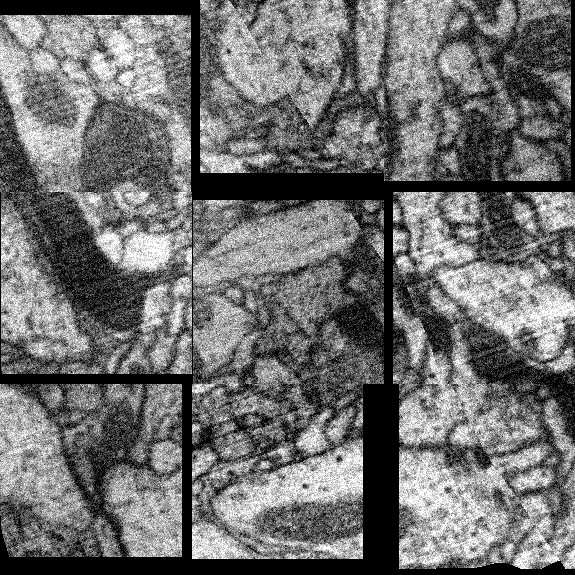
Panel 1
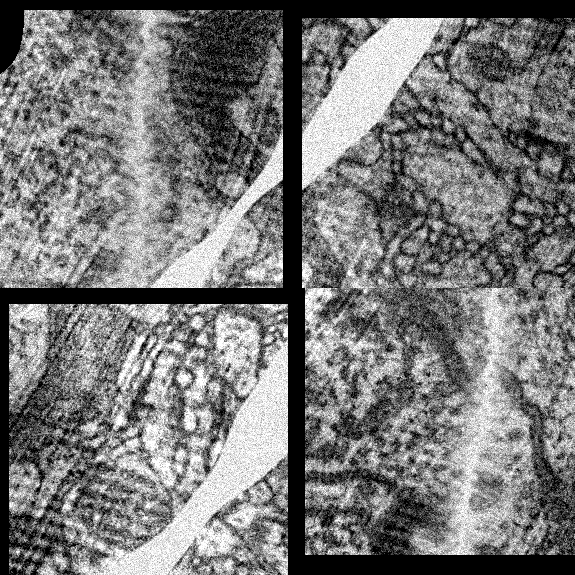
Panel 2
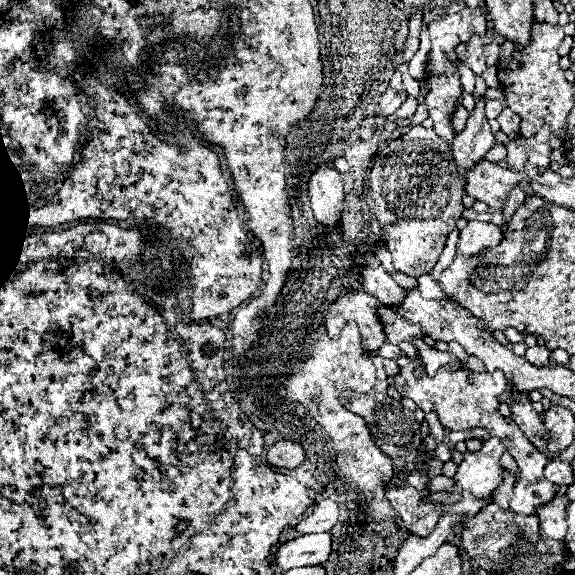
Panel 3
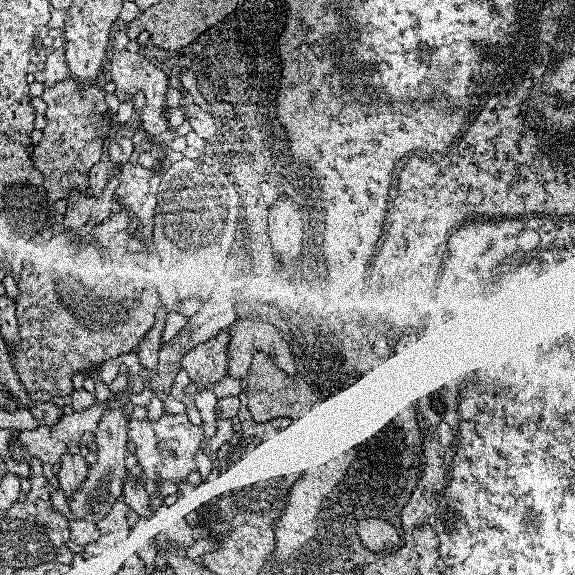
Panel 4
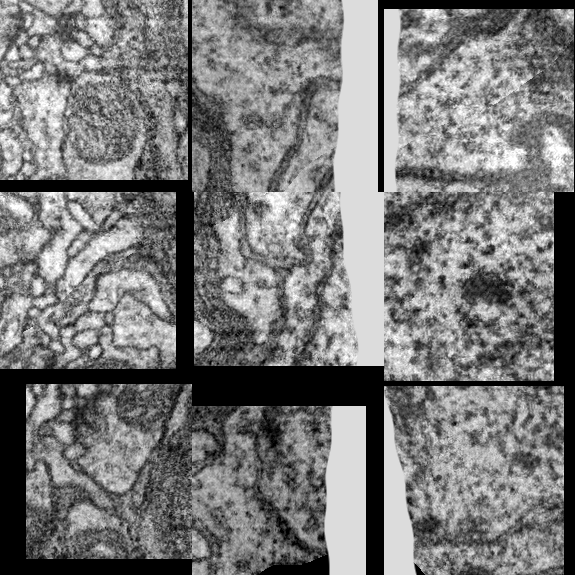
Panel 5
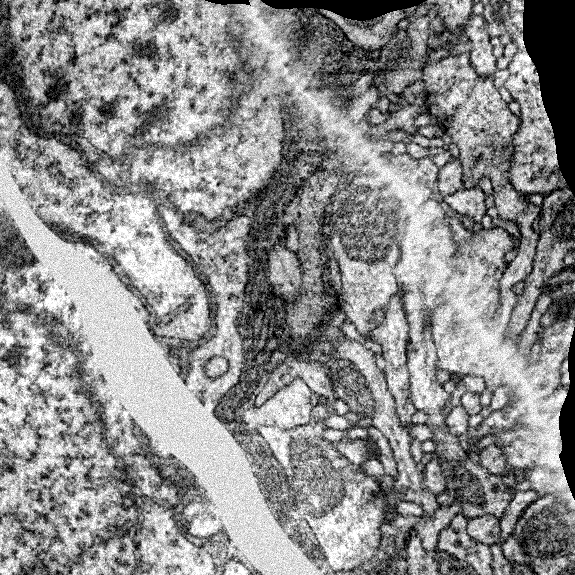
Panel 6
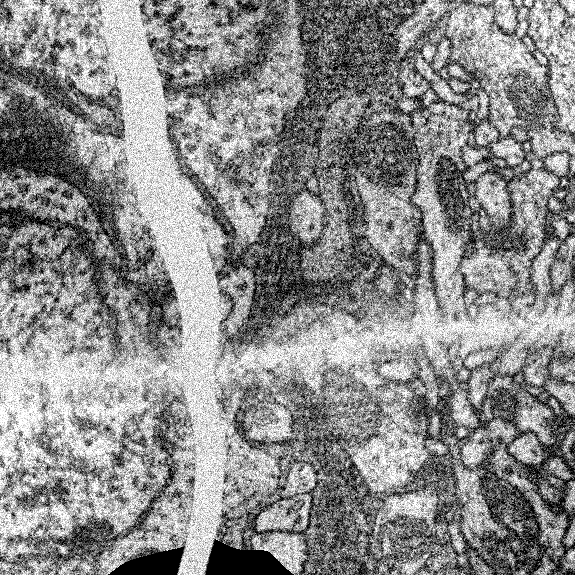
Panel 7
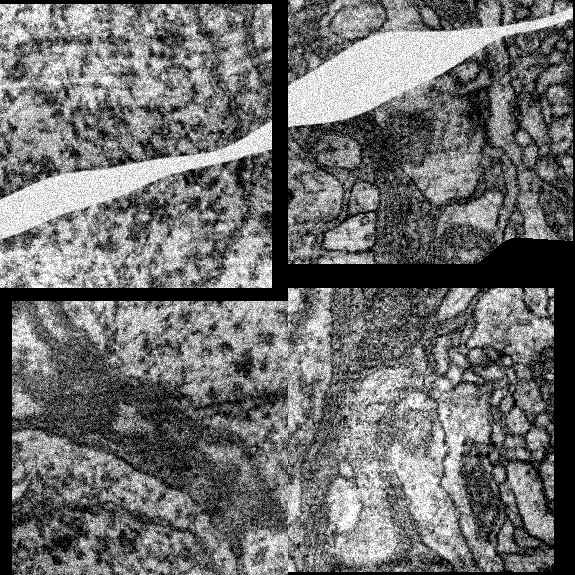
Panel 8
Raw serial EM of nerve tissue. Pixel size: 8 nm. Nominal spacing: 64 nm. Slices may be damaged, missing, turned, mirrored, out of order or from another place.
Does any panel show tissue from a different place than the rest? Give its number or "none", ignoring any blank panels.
1

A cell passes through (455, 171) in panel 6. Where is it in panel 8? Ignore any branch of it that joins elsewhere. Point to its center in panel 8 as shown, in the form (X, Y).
(517, 423)

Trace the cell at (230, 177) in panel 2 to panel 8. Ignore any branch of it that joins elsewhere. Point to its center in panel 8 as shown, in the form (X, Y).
(338, 152)

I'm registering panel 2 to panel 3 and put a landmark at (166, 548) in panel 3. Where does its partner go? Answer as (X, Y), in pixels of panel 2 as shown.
(85, 274)

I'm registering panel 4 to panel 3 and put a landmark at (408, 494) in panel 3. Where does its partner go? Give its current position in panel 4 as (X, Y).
(244, 551)

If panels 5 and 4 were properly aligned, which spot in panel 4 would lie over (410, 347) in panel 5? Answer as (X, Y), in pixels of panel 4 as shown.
(539, 458)

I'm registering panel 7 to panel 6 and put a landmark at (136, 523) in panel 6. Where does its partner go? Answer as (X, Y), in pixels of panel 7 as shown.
(166, 432)

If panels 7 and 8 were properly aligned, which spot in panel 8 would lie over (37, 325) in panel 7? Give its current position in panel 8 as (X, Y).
(132, 46)

